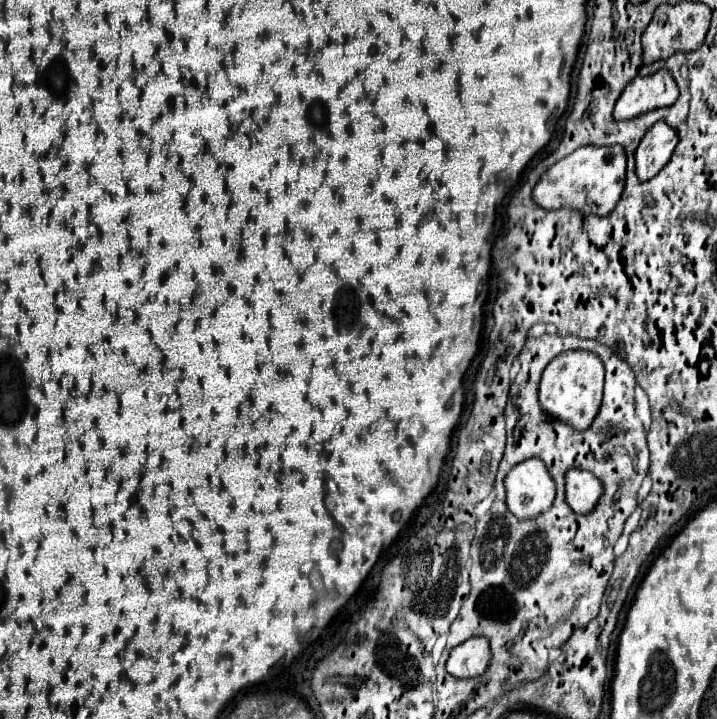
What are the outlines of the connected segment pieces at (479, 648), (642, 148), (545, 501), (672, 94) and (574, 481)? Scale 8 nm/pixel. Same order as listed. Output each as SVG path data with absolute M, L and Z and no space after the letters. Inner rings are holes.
M473 635L451 649L447 671L459 679L481 675L491 663L491 645L485 635Z
M665 119L657 121L651 129L647 129L645 137L641 139L635 151L639 181L653 179L667 165L677 143L679 135L673 127L665 123Z
M525 459L505 477L507 505L519 519L529 519L547 511L555 499L555 481L547 465L537 459Z
M667 69L631 79L615 105L615 119L635 119L657 107L667 107L679 97L679 87Z
M569 469L565 475L567 505L575 513L591 513L603 495L603 483L599 477L583 469Z

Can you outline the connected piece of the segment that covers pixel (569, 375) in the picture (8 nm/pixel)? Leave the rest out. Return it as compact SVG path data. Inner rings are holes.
M583 349L565 351L545 367L539 385L539 403L555 419L569 423L575 429L587 429L601 407L603 377L605 377L605 367L599 355Z

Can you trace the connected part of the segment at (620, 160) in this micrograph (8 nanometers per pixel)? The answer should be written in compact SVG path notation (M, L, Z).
M587 145L579 147L575 153L563 157L553 167L549 167L533 189L533 199L543 209L559 209L565 205L579 207L585 215L607 215L611 211L625 187L625 167L627 157L621 145Z

